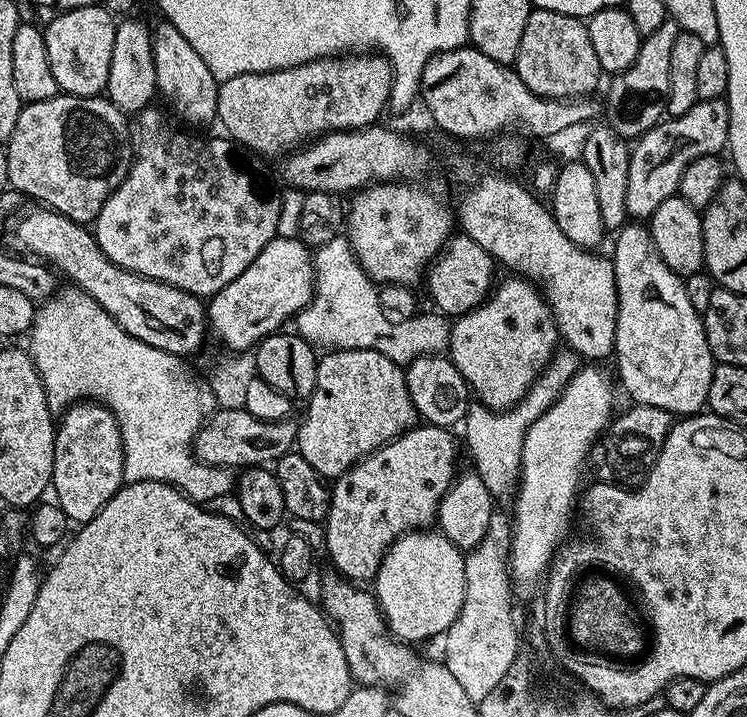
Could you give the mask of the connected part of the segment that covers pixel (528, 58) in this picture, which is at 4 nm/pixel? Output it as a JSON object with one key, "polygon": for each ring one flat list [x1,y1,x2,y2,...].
{"polygon":[[537,8,528,15,514,67,530,91,551,100,587,97,599,86,602,77,587,23,575,16,558,14,545,8]]}

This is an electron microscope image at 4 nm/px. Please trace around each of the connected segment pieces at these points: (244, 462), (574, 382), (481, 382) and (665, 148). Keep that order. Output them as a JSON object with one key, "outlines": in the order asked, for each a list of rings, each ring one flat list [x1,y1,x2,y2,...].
{"outlines":[[[240,406,222,408,213,411,196,435,194,455,202,463,211,464,213,468,244,470,249,466,271,465,295,449,298,427,295,419,263,420,254,418,254,414,245,412]],[[577,367,576,373,572,375,570,382,565,386,563,392,560,394,560,397,557,398,557,400,532,423,532,426,524,439,524,445,522,446,522,458,520,459,520,482,518,485,518,491,514,497,516,512,514,511,514,523,512,525,511,578,517,589,532,588,539,582,540,579,543,578,543,576,547,577,549,575,550,569,553,567,554,561,557,559,558,553,561,551,562,545,560,545,560,543,567,538,568,531,572,528,572,511,574,511,575,508,577,511,578,508,578,496,576,500,576,491,579,490,580,479,584,476,584,463,589,463,593,448,596,447,601,437,605,435,606,429,609,425,611,425,614,419,614,411,612,412,612,407,616,404,616,396,612,393,612,380,600,368,603,367]],[[512,274,509,277,509,280,501,279,493,287,492,295,483,304,467,312,465,316,455,317,448,339,447,355,453,366,462,374,475,399,493,410,514,408,523,400,536,379,540,377,540,373,557,354,556,343,559,345,562,340,560,327,556,325,552,307,548,305,545,293,531,280,526,280,519,274]],[[723,99,700,100,686,114,665,119,663,122,651,128,645,136,639,137,631,149,630,158,630,183,626,186,626,210,629,217,644,222,652,217,654,210,666,202,666,198,677,195,682,182,682,174,688,166,703,156,715,156,728,142,728,123,730,114,728,105]]]}

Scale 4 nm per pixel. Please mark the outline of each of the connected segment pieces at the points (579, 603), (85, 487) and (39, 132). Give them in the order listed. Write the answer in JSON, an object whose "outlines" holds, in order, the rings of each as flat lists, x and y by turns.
{"outlines":[[[594,576,586,579,583,583,581,581,575,587,569,608,567,629,570,640,581,651,587,652,587,650,590,650,592,652,589,653,600,656,603,656,602,654,608,654,610,656,607,657,610,658,616,658,612,656,632,658,636,655,636,657,639,657,645,651,648,644,646,630,645,627,643,630,640,620,643,626,641,615,639,618,635,608,629,604,623,590,614,581,604,576]],[[77,402,59,417,54,442,54,470,52,471,51,491,56,491,55,503,66,513,69,521,77,525,88,524,104,509,106,502,125,483,124,481,124,447,120,424,116,415,99,402]],[[58,94,49,100,34,102,33,104,24,104,18,114,18,122,14,122,14,130,6,142,6,151,8,153,8,182,15,191,29,201,41,200,45,209,53,212,60,212,66,218,76,221,78,224,87,225,95,221,96,216,102,210,102,206,110,198,110,194,126,178,126,174,132,168,134,159,134,136,130,131,130,120,125,113,116,108,111,100,103,95,98,96,70,96,67,94]]]}

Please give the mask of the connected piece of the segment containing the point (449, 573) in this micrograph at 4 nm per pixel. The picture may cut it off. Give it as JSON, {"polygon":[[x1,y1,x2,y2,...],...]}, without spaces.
{"polygon":[[417,530,415,532,407,532,404,536,392,543,388,548,388,553,384,555,380,563,380,569,374,581,374,595,376,601,380,603,380,610,384,614,384,621,388,624,388,631,396,637,397,640,403,640,409,645,419,645,419,640,428,640,431,636,443,637,448,628,459,617,459,612,463,608,464,595,466,594,466,570,464,569,465,553,446,539,439,531,436,530]]}

